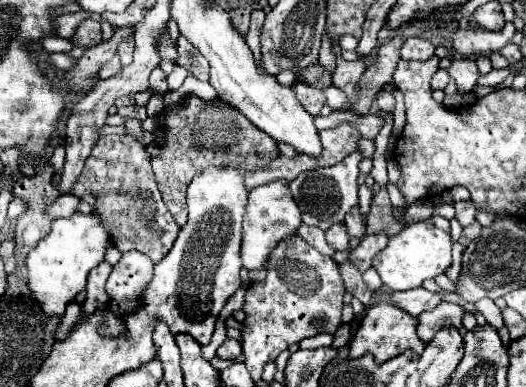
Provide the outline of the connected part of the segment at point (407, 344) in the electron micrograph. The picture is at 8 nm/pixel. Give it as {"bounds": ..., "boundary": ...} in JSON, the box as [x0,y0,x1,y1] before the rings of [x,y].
{"bounds":[348,302,424,364],"boundary":[[[380,302],[380,304],[370,306],[366,310],[366,316],[362,318],[360,328],[356,330],[356,336],[350,342],[348,360],[360,358],[364,354],[372,354],[374,360],[378,364],[382,364],[382,362],[386,362],[390,358],[396,358],[404,350],[414,350],[416,354],[422,354],[422,350],[424,350],[422,340],[418,340],[418,334],[416,334],[416,318],[406,314],[406,312],[402,312],[400,308],[394,308],[392,304]]]}

